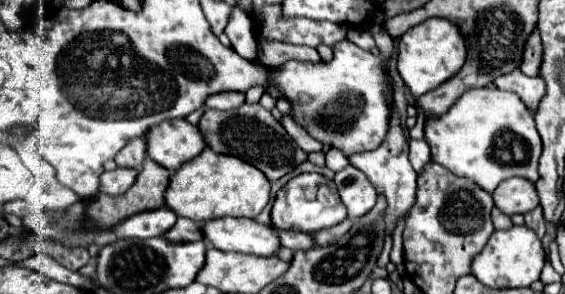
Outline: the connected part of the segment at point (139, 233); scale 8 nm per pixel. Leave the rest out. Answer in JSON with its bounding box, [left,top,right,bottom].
[115,206,177,238]

